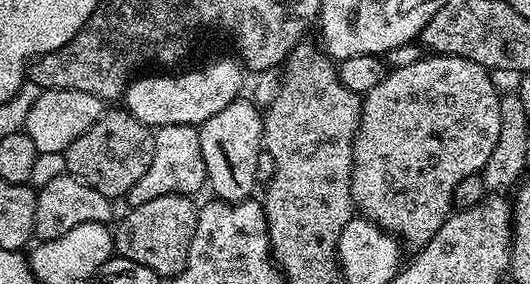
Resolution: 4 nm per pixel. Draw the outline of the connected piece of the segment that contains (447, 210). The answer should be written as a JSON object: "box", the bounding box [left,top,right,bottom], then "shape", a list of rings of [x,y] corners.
{"box":[351,55,501,251],"shape":[[[427,55],[417,63],[409,63],[409,67],[390,70],[362,98],[359,110],[359,129],[355,132],[355,150],[353,151],[353,171],[351,172],[351,204],[368,221],[374,221],[380,229],[391,234],[400,242],[412,245],[412,250],[418,251],[437,235],[437,231],[443,226],[444,221],[451,216],[453,206],[453,191],[457,183],[466,177],[474,177],[482,174],[485,163],[489,163],[489,157],[493,155],[493,149],[497,147],[497,139],[501,135],[501,107],[499,106],[500,90],[495,90],[491,82],[492,74],[482,65],[473,63],[464,57],[445,57],[442,55]]]}

